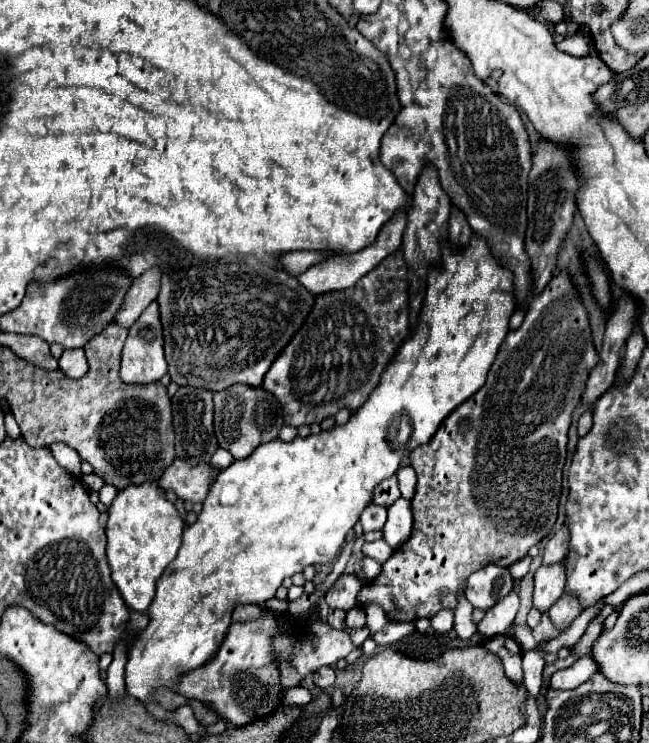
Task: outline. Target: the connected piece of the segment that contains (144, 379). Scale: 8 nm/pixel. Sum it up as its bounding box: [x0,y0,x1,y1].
[121,302,167,384]

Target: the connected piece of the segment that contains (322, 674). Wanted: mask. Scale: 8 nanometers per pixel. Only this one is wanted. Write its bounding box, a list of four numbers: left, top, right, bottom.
[313,666,335,688]

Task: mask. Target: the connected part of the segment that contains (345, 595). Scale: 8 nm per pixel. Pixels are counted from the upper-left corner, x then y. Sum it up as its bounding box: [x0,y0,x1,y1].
[325,574,361,612]

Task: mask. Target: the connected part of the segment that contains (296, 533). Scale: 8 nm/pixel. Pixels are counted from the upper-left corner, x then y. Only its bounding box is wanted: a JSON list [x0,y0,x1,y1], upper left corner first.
[125,236,515,722]

